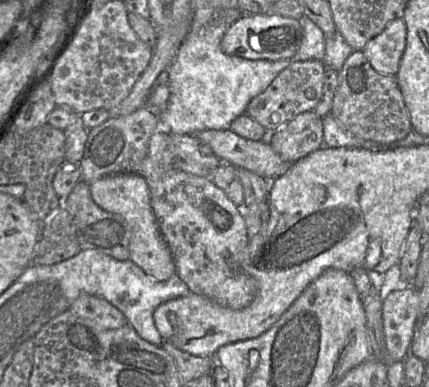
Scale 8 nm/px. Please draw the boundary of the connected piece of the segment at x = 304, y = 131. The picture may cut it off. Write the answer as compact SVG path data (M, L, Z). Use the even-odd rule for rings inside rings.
M314 110L302 112L275 130L270 145L283 161L293 164L323 146L323 119Z

